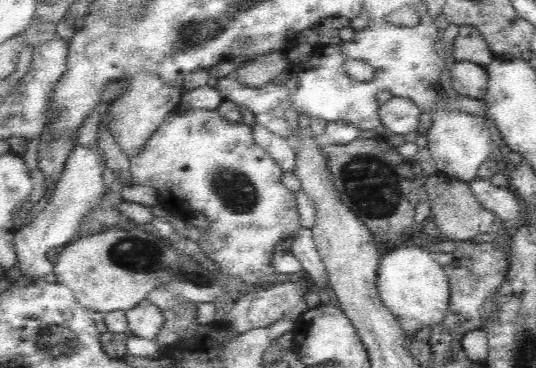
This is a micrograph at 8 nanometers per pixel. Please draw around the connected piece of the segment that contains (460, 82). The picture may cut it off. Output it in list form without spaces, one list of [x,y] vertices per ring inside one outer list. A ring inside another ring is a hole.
[[[456,62],[451,69],[451,82],[461,96],[483,99],[486,95],[488,72],[472,62]]]

